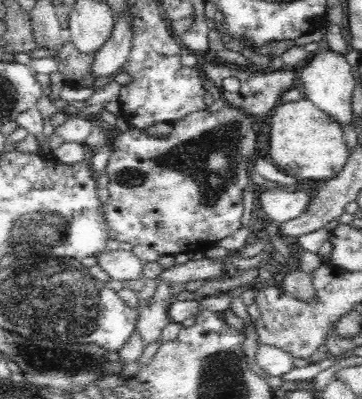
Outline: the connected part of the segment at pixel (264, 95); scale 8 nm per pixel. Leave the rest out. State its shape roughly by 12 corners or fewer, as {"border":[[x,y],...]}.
{"border":[[205,59],[199,68],[221,91],[237,77],[239,90],[223,91],[227,104],[266,116],[290,89],[294,69],[261,71]]}

